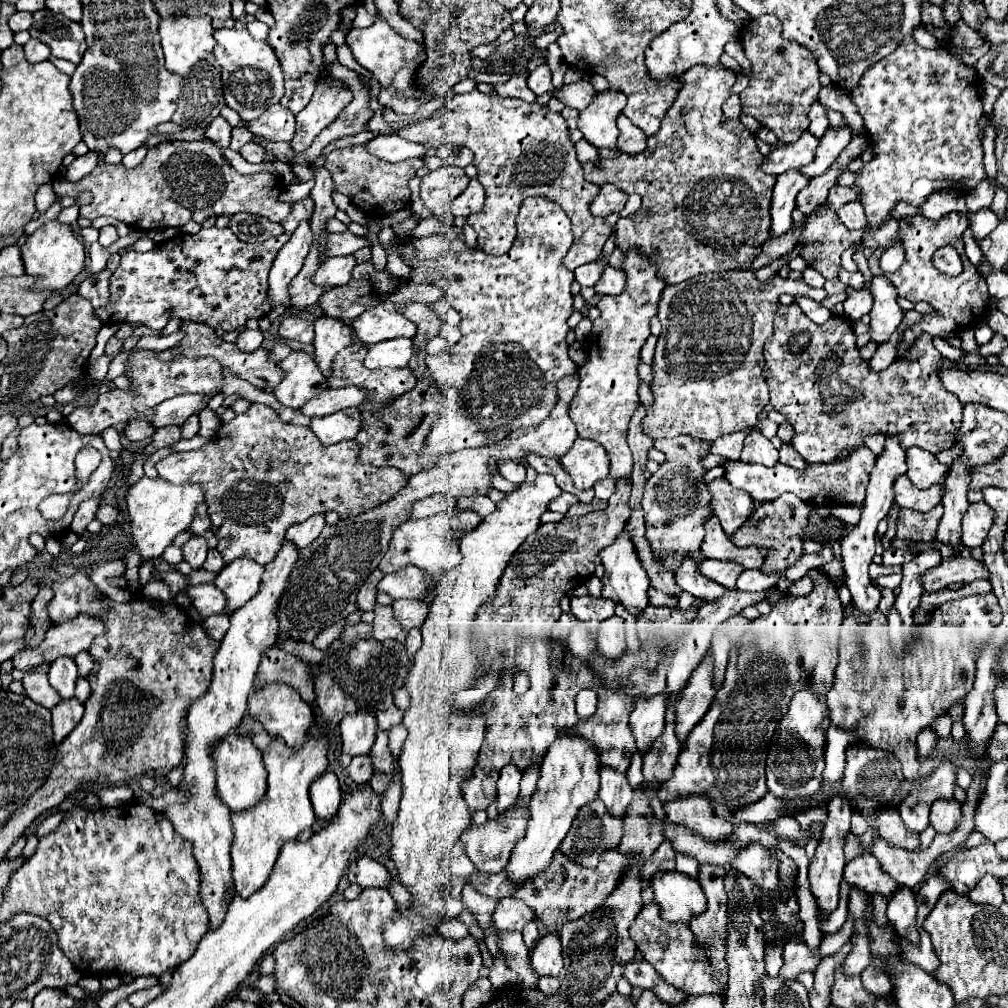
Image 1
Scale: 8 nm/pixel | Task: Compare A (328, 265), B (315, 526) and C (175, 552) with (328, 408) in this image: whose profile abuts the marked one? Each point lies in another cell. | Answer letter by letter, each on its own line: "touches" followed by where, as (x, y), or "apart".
A: apart
B: apart
C: apart

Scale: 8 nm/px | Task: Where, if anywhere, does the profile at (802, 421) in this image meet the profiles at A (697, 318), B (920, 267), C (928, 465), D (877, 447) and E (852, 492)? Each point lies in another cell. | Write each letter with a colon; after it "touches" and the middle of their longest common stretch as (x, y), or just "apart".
A: touches (764, 372)
B: touches (913, 341)
C: touches (922, 449)
D: touches (874, 434)
E: touches (837, 457)

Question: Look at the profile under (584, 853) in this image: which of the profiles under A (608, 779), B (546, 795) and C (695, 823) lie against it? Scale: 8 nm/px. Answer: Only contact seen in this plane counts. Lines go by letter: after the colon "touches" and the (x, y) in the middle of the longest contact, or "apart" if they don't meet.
A: touches (608, 809)
B: touches (574, 819)
C: apart

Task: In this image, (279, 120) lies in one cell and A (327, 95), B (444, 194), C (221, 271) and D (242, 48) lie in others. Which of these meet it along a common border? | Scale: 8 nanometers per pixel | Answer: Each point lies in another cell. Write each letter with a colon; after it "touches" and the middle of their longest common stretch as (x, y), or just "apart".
A: touches (295, 128)
B: apart
C: apart
D: touches (262, 112)

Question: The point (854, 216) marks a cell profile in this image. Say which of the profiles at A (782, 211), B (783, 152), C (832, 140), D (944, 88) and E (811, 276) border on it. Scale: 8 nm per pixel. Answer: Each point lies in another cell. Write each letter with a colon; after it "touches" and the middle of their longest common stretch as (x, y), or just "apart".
A: apart
B: apart
C: apart
D: touches (864, 213)
E: apart

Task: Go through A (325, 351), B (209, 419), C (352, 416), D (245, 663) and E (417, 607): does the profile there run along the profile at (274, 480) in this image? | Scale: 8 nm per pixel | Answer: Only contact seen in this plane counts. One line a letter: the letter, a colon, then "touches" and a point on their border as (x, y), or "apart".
A: apart
B: touches (216, 430)
C: touches (323, 443)
D: touches (276, 554)
E: apart

